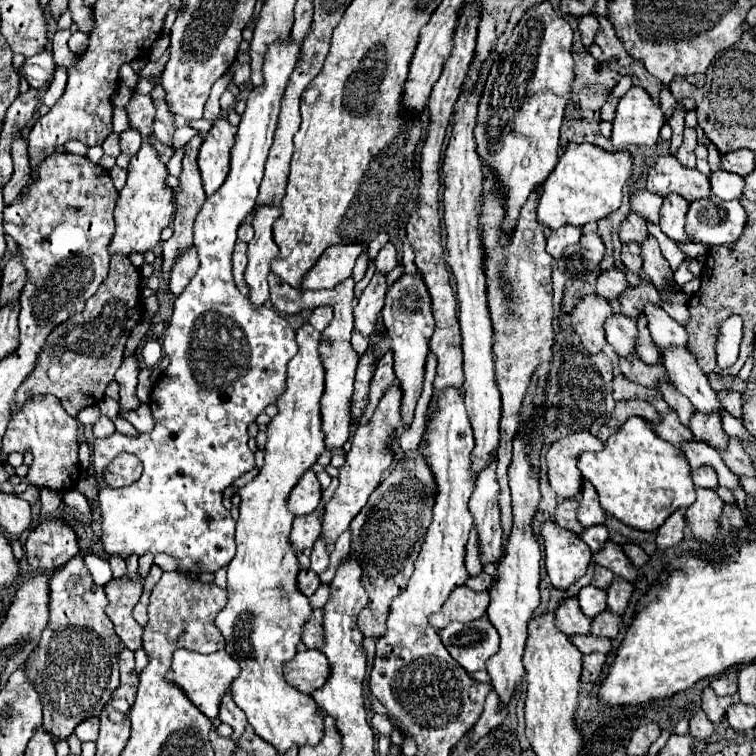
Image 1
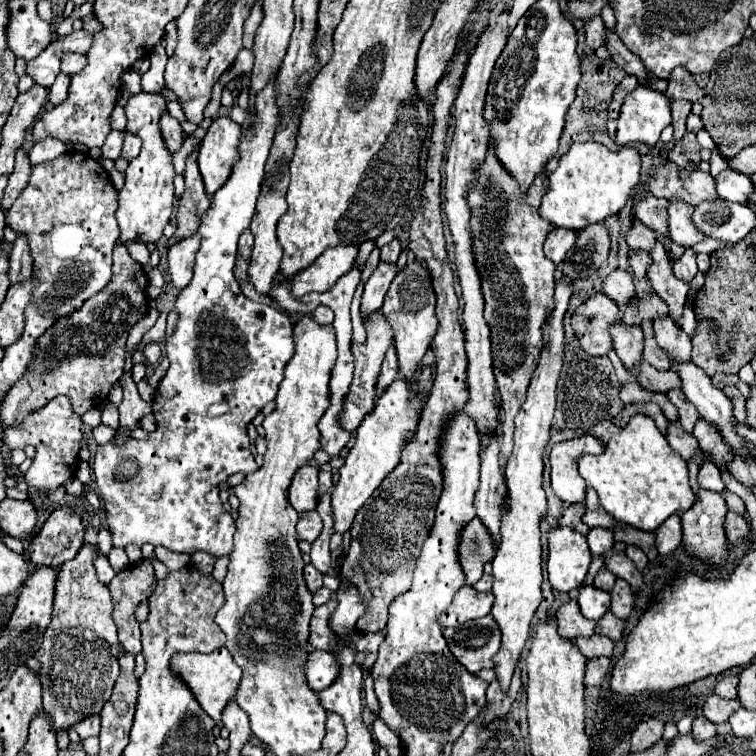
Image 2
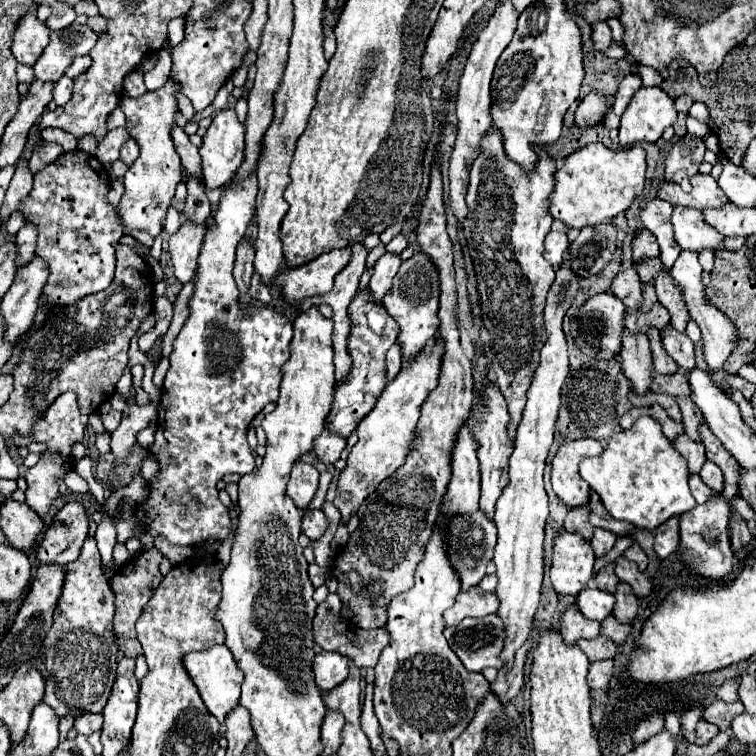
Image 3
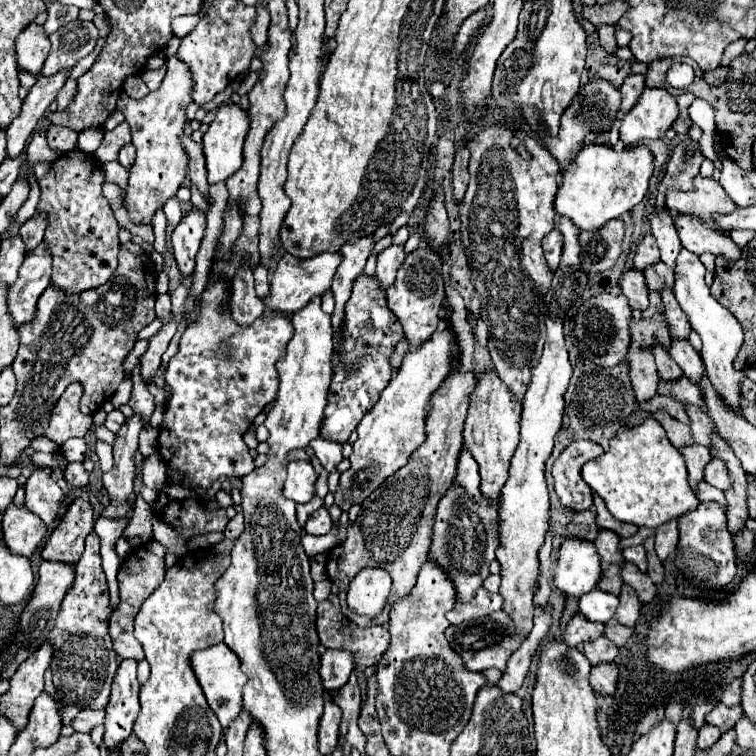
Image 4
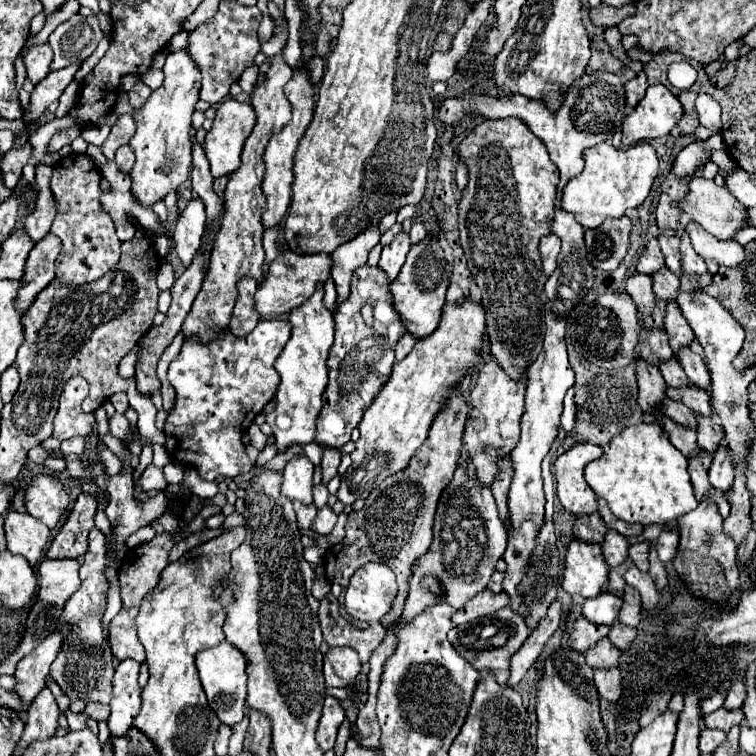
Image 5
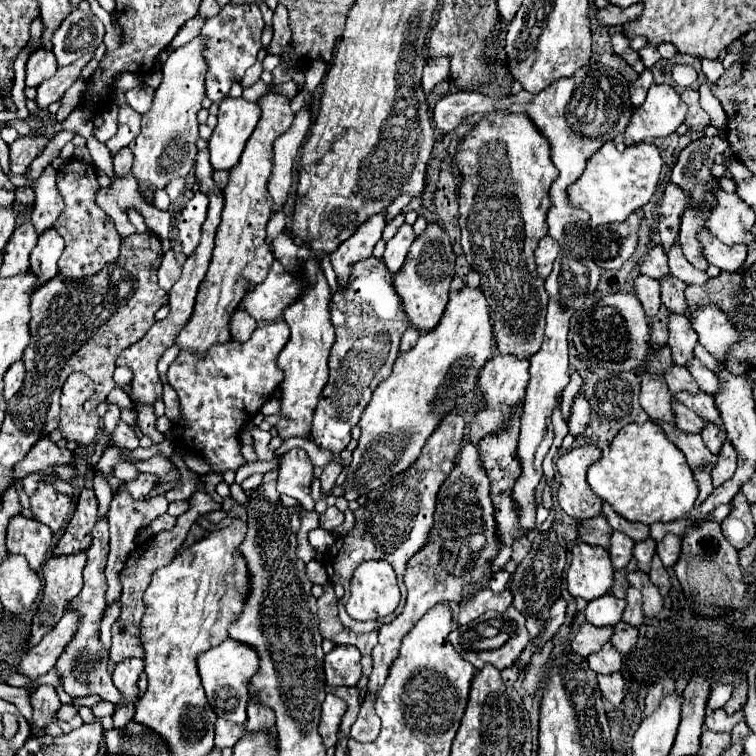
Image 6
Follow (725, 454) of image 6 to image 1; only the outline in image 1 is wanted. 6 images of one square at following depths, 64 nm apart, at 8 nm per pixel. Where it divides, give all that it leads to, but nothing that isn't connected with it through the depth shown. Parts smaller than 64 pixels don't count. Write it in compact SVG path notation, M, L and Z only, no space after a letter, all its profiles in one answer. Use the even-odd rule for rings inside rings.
M700 466L698 470L694 470L692 480L696 486L702 486L702 488L712 488L712 490L718 488L718 476L712 466Z

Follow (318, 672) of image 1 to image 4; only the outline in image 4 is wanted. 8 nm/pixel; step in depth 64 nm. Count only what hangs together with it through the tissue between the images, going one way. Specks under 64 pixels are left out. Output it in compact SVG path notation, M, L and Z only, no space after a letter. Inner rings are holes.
M326 650L320 658L320 676L326 690L342 688L354 672L354 654L346 650Z

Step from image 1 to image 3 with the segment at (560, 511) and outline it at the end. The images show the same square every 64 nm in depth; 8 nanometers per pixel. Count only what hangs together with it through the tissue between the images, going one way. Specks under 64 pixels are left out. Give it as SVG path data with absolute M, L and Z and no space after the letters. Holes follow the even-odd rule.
M572 508L564 520L564 528L568 532L578 532L584 540L590 540L594 534L594 526L590 524L590 508Z

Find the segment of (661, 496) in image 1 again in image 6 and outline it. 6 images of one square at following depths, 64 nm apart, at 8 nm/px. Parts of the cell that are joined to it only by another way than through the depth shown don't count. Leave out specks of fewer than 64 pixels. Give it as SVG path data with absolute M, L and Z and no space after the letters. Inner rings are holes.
M648 420L642 426L626 424L618 432L618 436L612 440L608 458L600 458L596 464L592 464L588 468L588 484L620 516L624 516L626 520L644 522L644 524L672 522L672 520L686 518L688 512L694 508L694 502L698 496L698 484L696 484L696 478L694 478L690 466L686 464L686 456L682 456L682 452L666 438L664 430L652 420Z

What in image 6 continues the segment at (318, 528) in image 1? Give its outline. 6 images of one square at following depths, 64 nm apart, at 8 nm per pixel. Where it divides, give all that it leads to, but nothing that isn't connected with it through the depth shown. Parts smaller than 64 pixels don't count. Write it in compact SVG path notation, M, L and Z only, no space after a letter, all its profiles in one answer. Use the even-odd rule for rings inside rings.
M330 506L330 508L324 512L324 516L320 518L320 526L324 526L324 528L330 530L330 532L334 532L338 526L342 526L342 522L344 522L344 514L342 514L336 506Z

